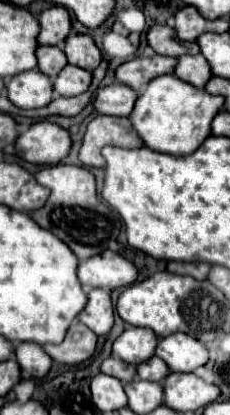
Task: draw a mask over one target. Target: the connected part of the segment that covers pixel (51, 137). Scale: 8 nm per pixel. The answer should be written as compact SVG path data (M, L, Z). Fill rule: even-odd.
M36 122L16 140L18 154L30 164L58 164L72 148L72 138L68 130L52 122Z

